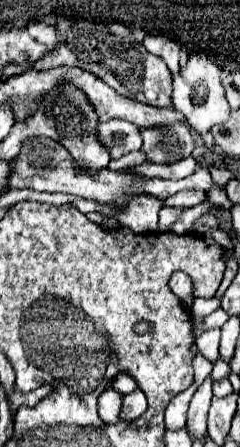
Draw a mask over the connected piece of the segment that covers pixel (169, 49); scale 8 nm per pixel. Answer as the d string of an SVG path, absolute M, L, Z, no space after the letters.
M147 35L143 39L143 45L149 53L161 57L173 75L179 73L179 47L177 47L177 43L173 43L171 39L159 37L159 35Z

